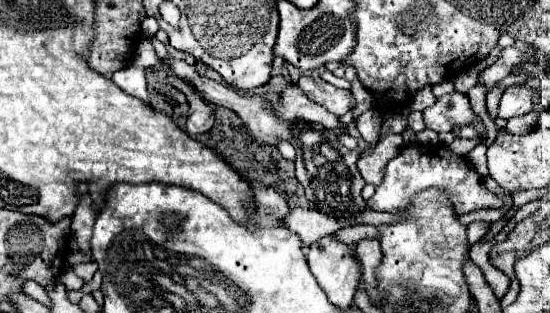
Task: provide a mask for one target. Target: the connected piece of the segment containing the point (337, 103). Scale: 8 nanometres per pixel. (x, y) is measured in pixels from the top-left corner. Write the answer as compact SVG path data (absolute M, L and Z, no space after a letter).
M301 76L297 84L307 92L307 96L311 96L311 100L315 100L315 104L325 106L338 118L355 106L355 98L349 90L339 90L319 76Z

